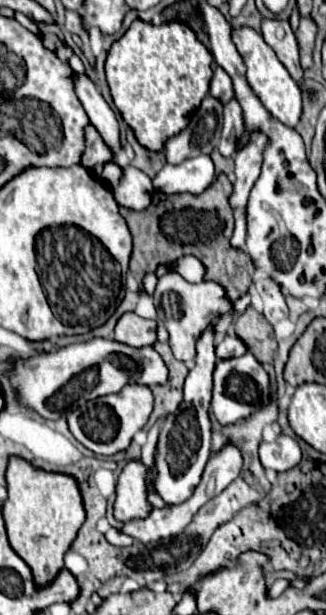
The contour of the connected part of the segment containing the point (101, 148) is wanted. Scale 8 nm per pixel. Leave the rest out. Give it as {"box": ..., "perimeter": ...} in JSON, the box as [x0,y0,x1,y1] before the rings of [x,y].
{"box":[81,127,113,169],"perimeter":[[[87,127],[85,129],[85,139],[87,139],[87,147],[85,147],[85,153],[81,157],[81,165],[87,167],[87,169],[93,169],[95,165],[103,165],[107,161],[113,159],[111,151],[107,149],[107,145],[103,143],[101,135],[95,131],[95,127]]]}

